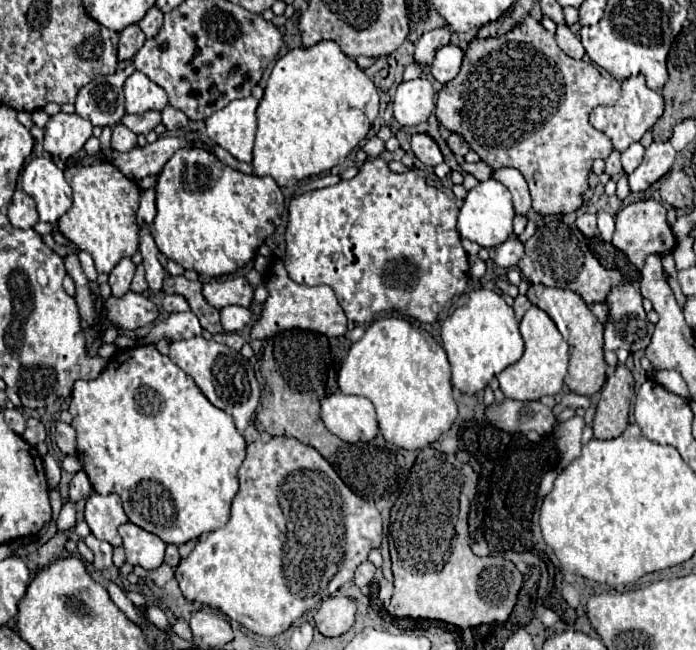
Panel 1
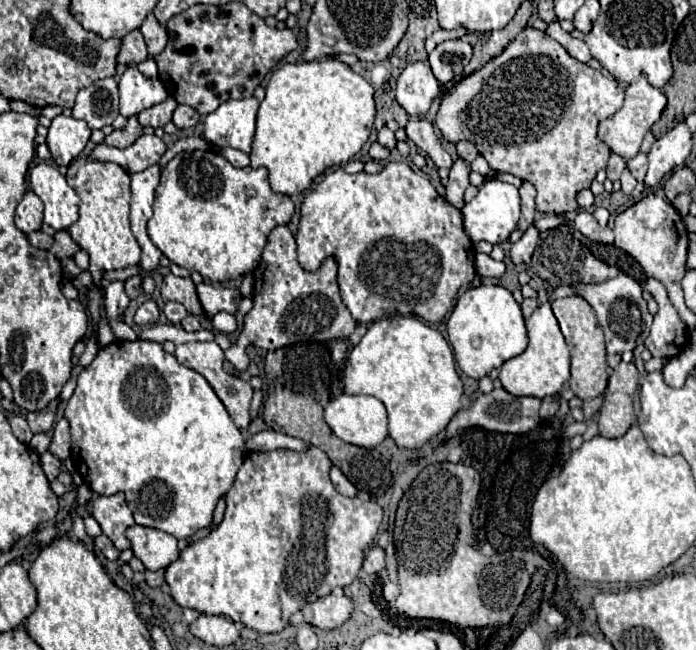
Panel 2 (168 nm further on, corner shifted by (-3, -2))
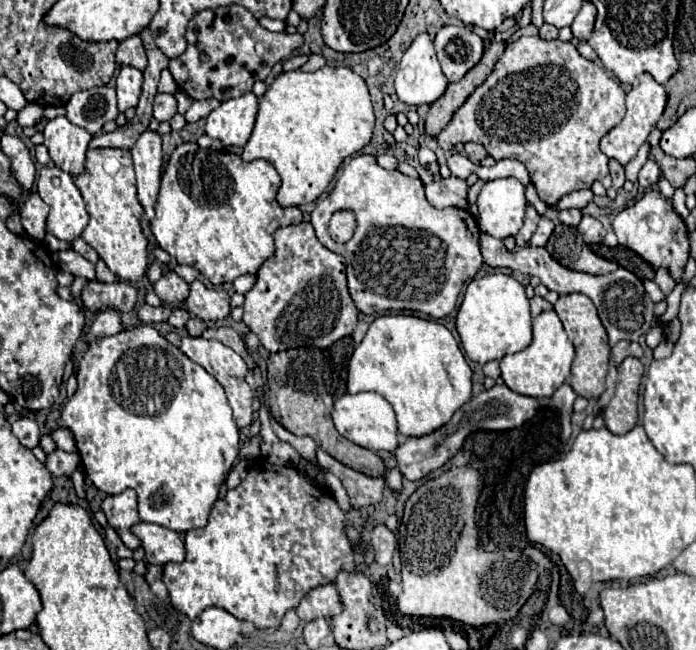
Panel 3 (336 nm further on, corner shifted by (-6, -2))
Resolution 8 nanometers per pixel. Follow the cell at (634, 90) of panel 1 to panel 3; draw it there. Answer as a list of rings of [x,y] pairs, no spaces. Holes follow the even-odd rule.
[[[643,74],[639,78],[639,84],[631,88],[631,92],[627,94],[627,114],[621,120],[621,124],[617,124],[615,128],[611,128],[603,138],[601,138],[601,150],[603,154],[607,154],[609,158],[615,158],[619,164],[627,164],[629,160],[633,160],[641,148],[641,144],[647,140],[649,132],[655,128],[659,116],[663,114],[667,102],[667,92],[661,84],[657,84],[649,74]]]

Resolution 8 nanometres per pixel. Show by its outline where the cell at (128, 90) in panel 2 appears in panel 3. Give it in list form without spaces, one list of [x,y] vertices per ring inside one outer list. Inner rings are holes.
[[[123,66],[117,76],[117,102],[119,112],[125,112],[127,108],[137,108],[141,90],[143,90],[143,74],[141,70],[133,66]]]

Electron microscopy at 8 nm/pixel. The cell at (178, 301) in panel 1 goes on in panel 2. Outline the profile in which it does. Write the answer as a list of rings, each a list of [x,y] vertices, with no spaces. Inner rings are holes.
[[[166,302],[162,312],[164,312],[164,316],[166,316],[172,324],[180,324],[180,322],[188,316],[186,308],[184,308],[182,304],[178,304],[178,302]]]

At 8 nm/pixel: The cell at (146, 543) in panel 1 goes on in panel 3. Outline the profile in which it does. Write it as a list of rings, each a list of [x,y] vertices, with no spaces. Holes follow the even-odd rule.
[[[149,522],[135,524],[131,532],[141,540],[147,564],[165,566],[167,562],[185,560],[185,544],[177,532]]]

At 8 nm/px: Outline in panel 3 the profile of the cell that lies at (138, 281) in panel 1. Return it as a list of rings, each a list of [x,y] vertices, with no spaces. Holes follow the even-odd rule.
[[[87,282],[83,290],[83,304],[91,310],[103,310],[103,308],[117,308],[119,312],[131,312],[137,302],[137,290],[129,282],[115,282],[115,284],[103,284],[103,282]]]

